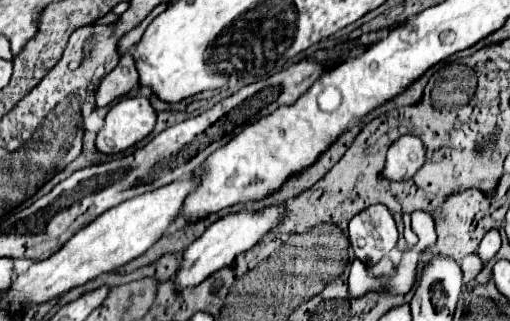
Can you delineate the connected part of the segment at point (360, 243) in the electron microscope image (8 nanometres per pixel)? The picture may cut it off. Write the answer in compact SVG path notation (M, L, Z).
M375 204L355 214L349 222L349 240L355 256L365 264L377 264L397 242L397 224L393 214Z

